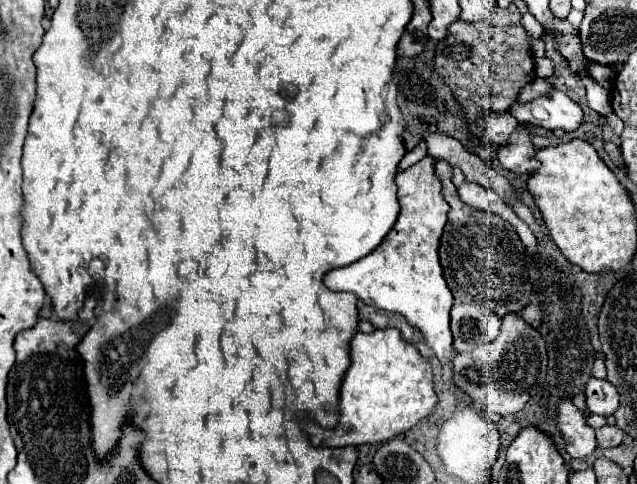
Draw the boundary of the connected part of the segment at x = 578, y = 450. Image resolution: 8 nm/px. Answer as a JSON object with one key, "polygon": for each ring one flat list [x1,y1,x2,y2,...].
{"polygon":[[561,400,557,404,555,422,559,434,567,444,565,450,571,458,585,458,597,448,595,430,587,426,583,412,571,400]]}

